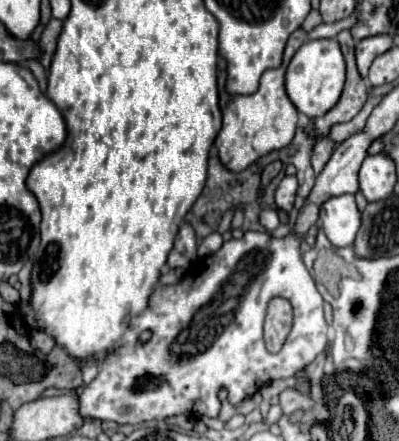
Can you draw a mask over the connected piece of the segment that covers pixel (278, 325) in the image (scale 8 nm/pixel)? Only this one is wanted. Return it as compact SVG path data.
M274 299L268 305L264 339L270 353L278 353L292 329L292 305L286 299Z

